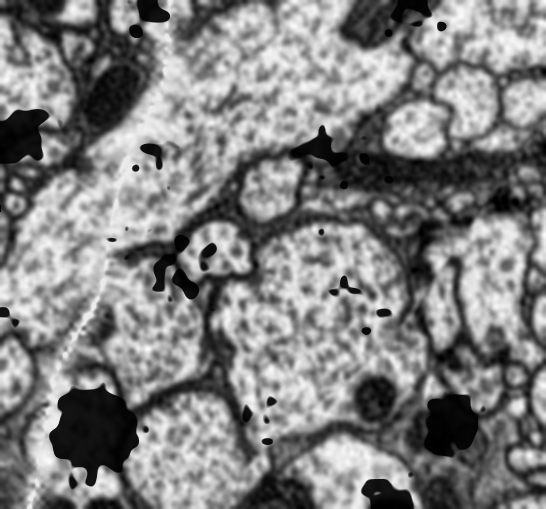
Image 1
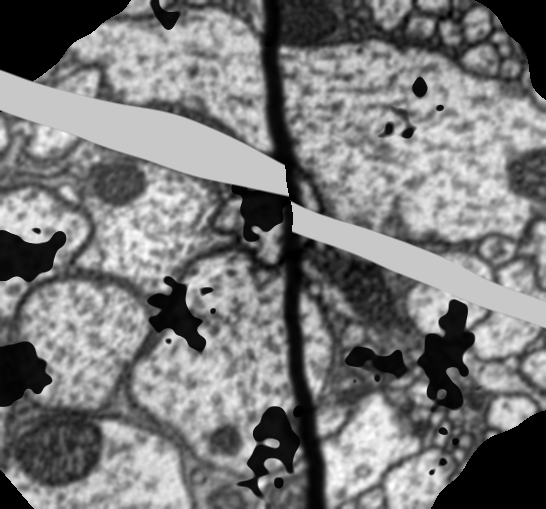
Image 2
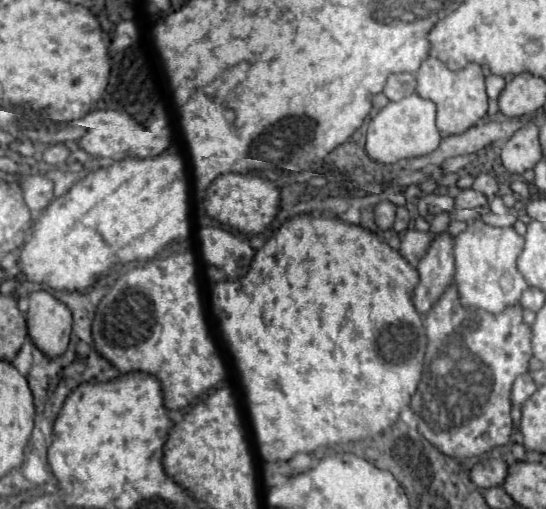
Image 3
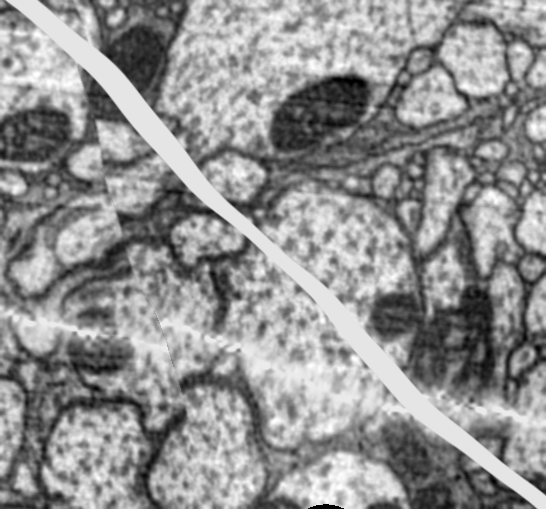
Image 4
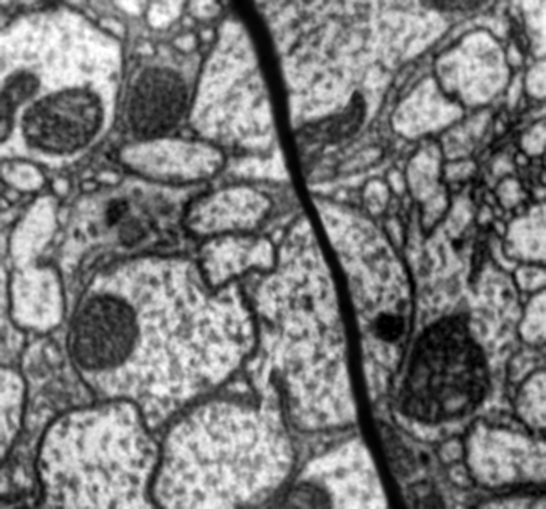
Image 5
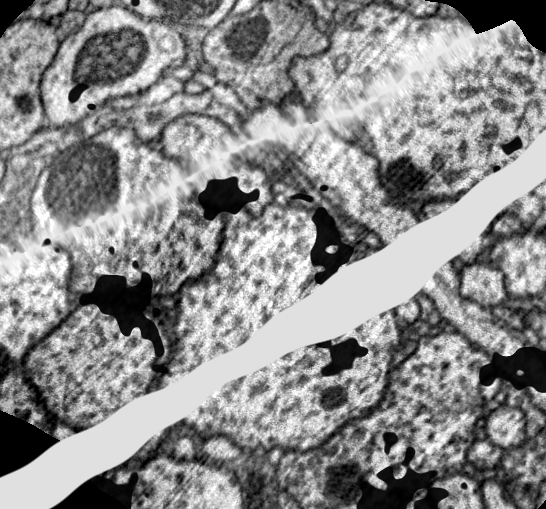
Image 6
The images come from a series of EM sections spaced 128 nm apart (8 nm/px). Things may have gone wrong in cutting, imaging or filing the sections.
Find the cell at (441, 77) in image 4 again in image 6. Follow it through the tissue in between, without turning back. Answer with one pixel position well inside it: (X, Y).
(525, 262)

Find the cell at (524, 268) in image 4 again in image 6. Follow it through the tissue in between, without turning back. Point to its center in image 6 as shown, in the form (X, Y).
(484, 454)

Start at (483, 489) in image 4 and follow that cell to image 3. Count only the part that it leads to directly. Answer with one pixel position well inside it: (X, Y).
(497, 499)

